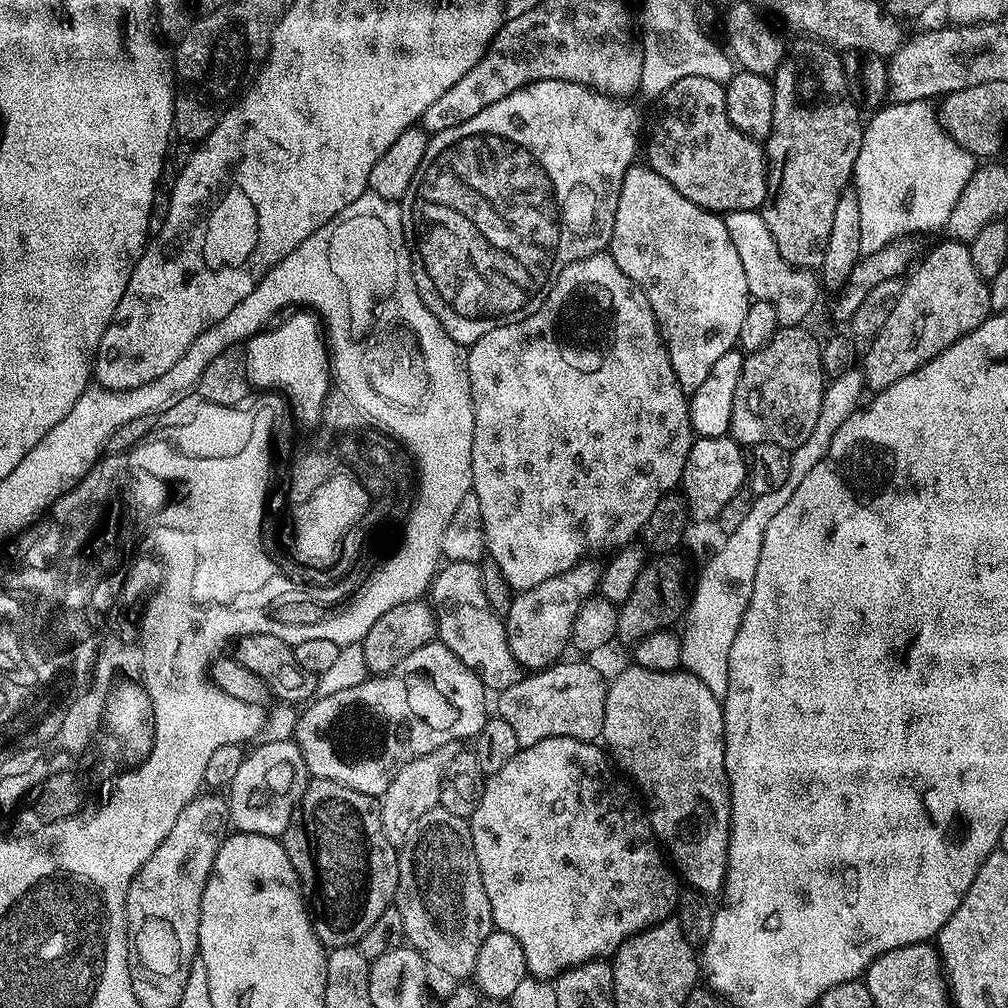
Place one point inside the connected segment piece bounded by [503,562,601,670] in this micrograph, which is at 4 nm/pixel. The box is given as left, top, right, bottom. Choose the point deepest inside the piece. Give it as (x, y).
(539, 624)

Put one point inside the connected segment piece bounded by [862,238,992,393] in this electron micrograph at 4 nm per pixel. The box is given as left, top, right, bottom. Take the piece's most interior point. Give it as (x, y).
(945, 298)

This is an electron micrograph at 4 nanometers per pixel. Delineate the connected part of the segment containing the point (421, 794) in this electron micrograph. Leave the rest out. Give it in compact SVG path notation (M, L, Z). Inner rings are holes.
M459 743L438 746L430 754L422 754L422 758L414 758L414 762L406 762L396 772L394 782L384 791L378 807L382 818L382 830L386 830L386 838L394 845L403 845L408 838L408 831L426 814L426 810L437 807L440 802L442 774L446 766L450 766L450 758L462 750Z

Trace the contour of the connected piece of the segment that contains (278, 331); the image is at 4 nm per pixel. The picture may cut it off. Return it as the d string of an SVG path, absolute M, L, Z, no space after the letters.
M300 310L282 324L253 336L244 348L244 372L253 389L288 392L294 402L312 400L312 413L307 423L321 423L323 402L330 391L330 356L319 319L309 311Z

